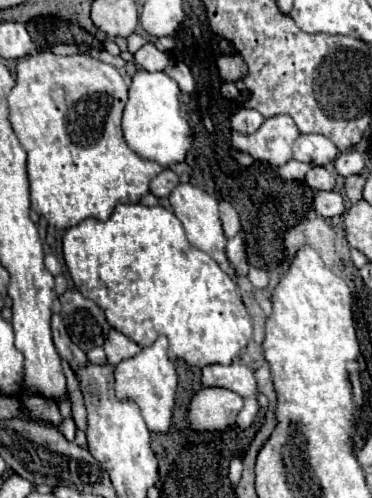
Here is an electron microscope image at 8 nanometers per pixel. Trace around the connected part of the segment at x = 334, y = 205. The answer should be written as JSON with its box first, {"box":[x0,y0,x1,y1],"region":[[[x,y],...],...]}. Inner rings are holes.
{"box":[314,192,344,218],"region":[[[316,192],[314,212],[324,218],[338,216],[344,212],[344,200],[338,192]]]}

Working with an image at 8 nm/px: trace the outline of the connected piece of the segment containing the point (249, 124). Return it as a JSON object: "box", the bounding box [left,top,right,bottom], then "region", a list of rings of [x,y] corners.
{"box":[232,110,264,134],"region":[[[238,110],[232,116],[232,128],[240,134],[252,134],[260,128],[260,124],[264,124],[264,116],[256,110]]]}

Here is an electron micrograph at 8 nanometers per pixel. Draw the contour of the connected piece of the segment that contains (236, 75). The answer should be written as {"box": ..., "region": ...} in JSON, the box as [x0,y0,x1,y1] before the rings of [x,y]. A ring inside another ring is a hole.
{"box":[218,54,248,82],"region":[[[230,54],[230,56],[220,56],[218,58],[218,70],[220,70],[220,78],[222,80],[230,80],[236,82],[240,78],[244,78],[248,74],[248,66],[244,64],[240,54]]]}

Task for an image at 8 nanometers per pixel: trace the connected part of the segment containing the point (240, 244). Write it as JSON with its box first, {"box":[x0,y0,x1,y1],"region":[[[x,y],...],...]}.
{"box":[226,232,248,276],"region":[[[238,232],[234,238],[228,240],[226,256],[236,270],[236,276],[248,274],[248,262],[246,262],[246,254],[244,254],[244,234],[242,232]]]}

